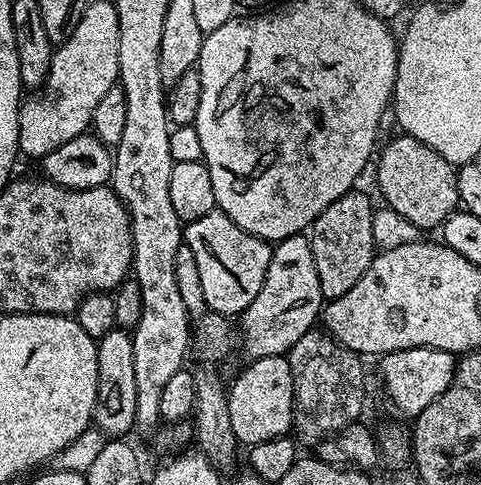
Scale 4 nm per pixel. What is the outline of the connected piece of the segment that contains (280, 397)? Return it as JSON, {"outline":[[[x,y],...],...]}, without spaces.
{"outline":[[[286,356],[281,357],[257,357],[254,358],[235,377],[235,382],[230,382],[227,391],[229,403],[229,420],[233,422],[233,435],[236,442],[250,447],[257,443],[265,443],[265,439],[281,437],[292,432],[292,417],[294,415],[294,391],[293,376],[290,371]]]}

